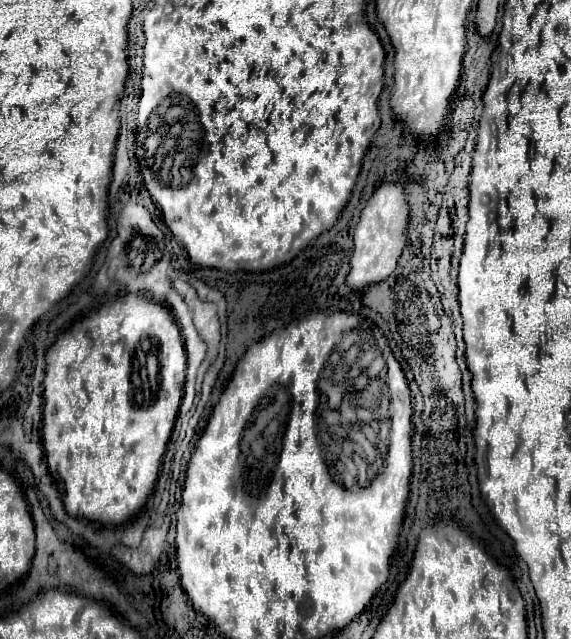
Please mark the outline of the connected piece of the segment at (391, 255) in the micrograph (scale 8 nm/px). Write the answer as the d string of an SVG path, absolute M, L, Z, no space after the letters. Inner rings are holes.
M394 181L380 183L360 213L360 221L354 231L354 253L350 259L350 273L346 283L354 289L362 289L384 281L394 271L396 261L402 255L408 225L410 225L410 207L404 187Z

